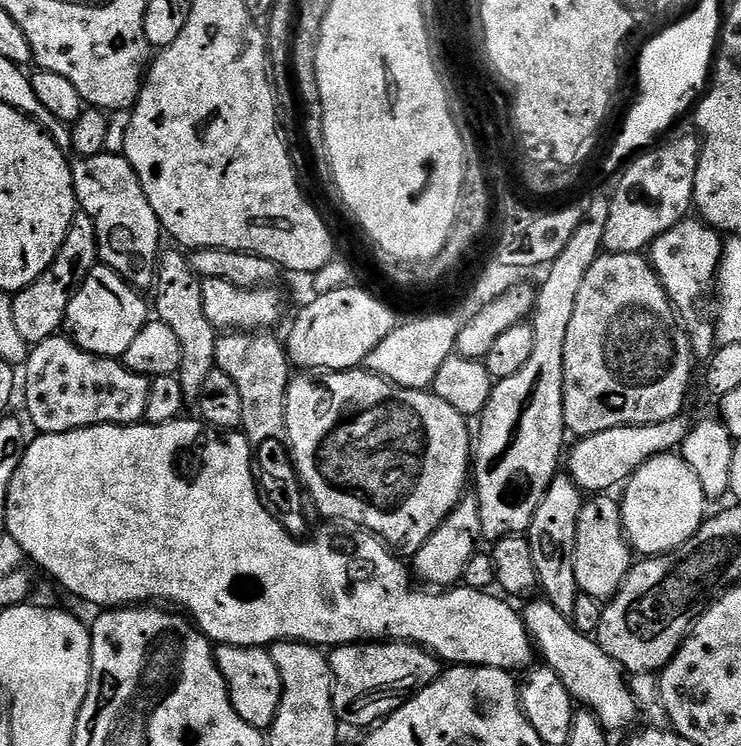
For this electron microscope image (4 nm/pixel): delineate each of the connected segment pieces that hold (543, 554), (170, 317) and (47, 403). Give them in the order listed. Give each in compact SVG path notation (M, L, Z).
M558 474L550 482L546 498L542 498L542 506L538 506L526 533L528 545L534 554L534 570L543 599L552 604L554 610L569 618L574 614L574 602L582 595L575 577L574 564L579 512L585 501L571 476Z
M161 251L160 260L156 263L156 304L154 300L155 319L162 321L174 334L178 334L178 342L182 346L182 362L180 363L180 385L185 401L199 401L202 386L206 386L206 378L216 368L214 350L218 329L206 318L206 306L202 306L201 277L190 266L188 256L183 251Z
M57 334L46 338L41 344L35 345L28 353L28 360L22 365L22 396L24 392L24 404L28 407L28 416L37 429L37 433L46 432L73 432L76 428L89 428L95 424L139 424L144 420L146 414L146 398L148 397L149 377L134 374L125 368L119 359L111 356L95 356L86 350L79 348L73 340L63 334Z

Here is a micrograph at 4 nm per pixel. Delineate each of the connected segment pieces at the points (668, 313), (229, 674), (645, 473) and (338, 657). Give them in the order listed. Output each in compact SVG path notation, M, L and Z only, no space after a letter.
M631 252L630 254L602 254L590 266L586 278L582 282L582 290L578 294L578 302L574 306L574 318L570 318L570 331L566 334L566 354L564 355L564 425L569 433L583 438L593 436L604 430L616 429L622 425L654 425L668 421L672 417L681 415L685 410L684 399L688 396L688 387L692 384L692 341L676 311L672 306L672 299L660 284L658 274L652 268L652 261L647 255Z
M221 644L215 653L216 668L226 682L230 702L238 718L261 730L271 728L282 698L282 678L278 674L278 666L274 666L271 651L268 648L239 648Z
M679 454L650 458L633 474L623 489L620 505L623 535L629 545L644 558L671 554L700 529L706 519L706 497L702 482Z
M407 642L341 644L333 647L327 657L332 668L332 701L337 721L363 730L397 712L405 702L433 684L442 671L439 656L419 644Z

